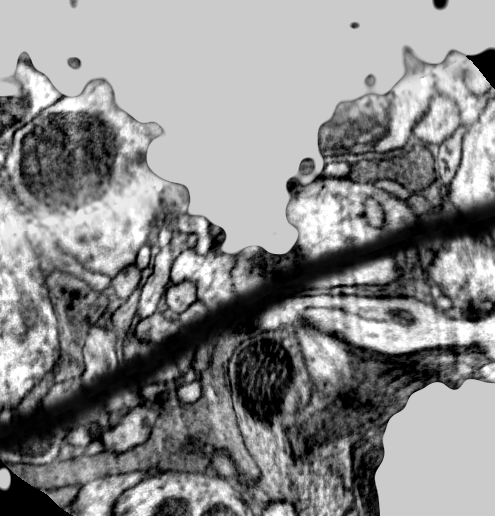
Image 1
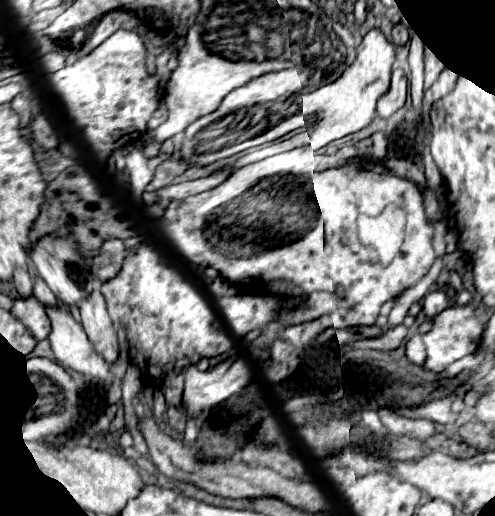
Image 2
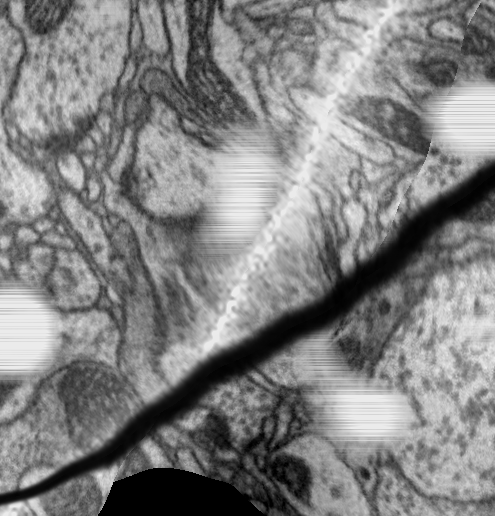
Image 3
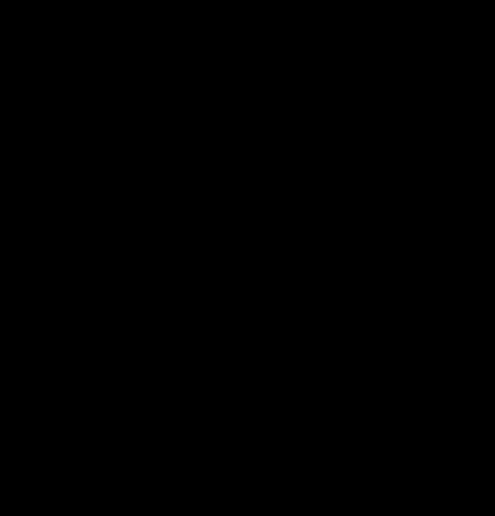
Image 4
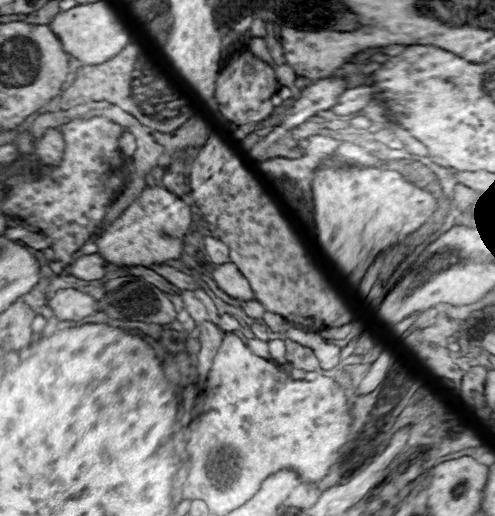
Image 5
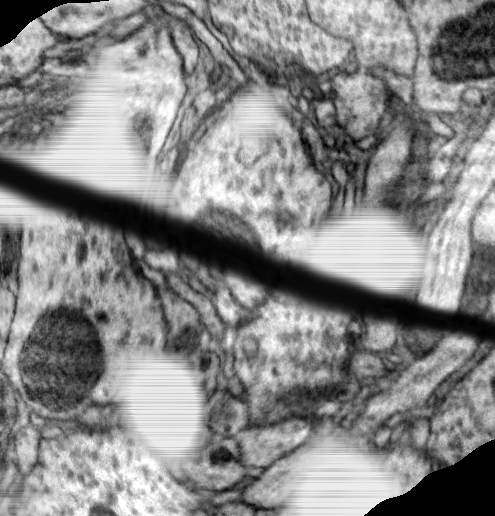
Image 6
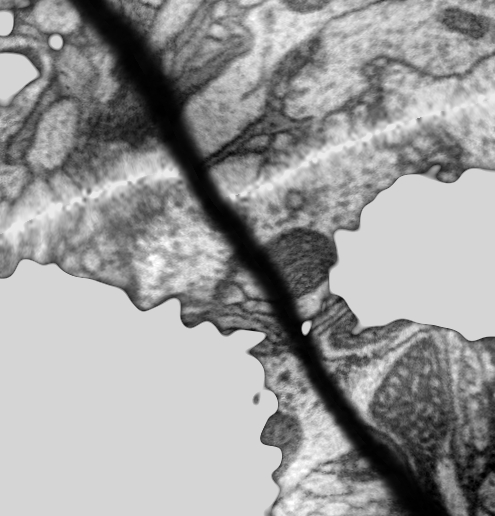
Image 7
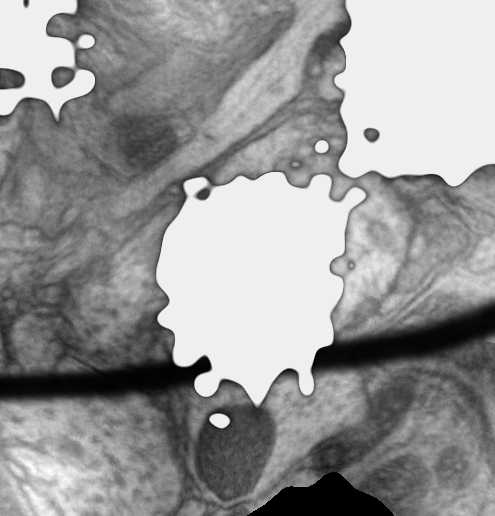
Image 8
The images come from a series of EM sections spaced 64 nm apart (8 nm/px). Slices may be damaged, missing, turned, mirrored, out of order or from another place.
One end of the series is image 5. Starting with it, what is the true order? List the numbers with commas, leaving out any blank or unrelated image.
5, 3, 1, 8, 7, 6, 2

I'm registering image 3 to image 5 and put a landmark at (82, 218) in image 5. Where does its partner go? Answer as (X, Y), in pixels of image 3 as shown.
(252, 394)

